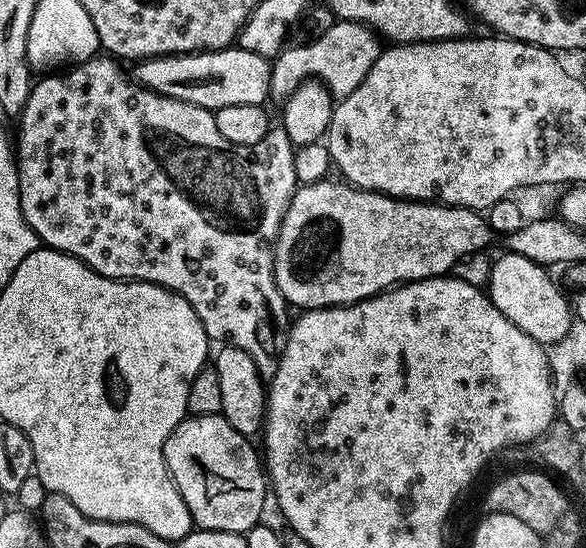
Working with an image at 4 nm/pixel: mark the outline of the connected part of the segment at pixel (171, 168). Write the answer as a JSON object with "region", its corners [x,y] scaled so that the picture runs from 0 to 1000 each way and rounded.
{"region":[[[169,99],[159,109],[145,109],[142,117],[128,117],[118,128],[106,128],[97,135],[73,137],[53,151],[48,186],[41,186],[41,201],[27,214],[31,226],[27,297],[34,339],[34,383],[41,391],[44,411],[65,429],[67,440],[77,451],[94,453],[126,467],[177,507],[244,511],[307,536],[307,544],[321,549],[328,566],[334,566],[334,580],[348,588],[348,602],[360,617],[381,613],[386,619],[381,622],[391,633],[416,639],[416,646],[423,646],[423,653],[437,661],[449,695],[466,695],[478,668],[478,653],[485,646],[488,613],[498,589],[497,564],[488,553],[485,536],[478,536],[471,522],[468,443],[485,391],[495,374],[495,363],[512,336],[502,301],[503,263],[493,255],[483,232],[468,230],[457,246],[444,252],[444,259],[437,259],[437,266],[403,266],[403,259],[389,259],[389,252],[382,252],[375,237],[369,237],[369,215],[360,199],[343,197],[328,186],[275,175],[271,168],[253,164],[224,144],[217,133],[215,141],[208,133],[206,120],[210,122],[200,108]]]}

